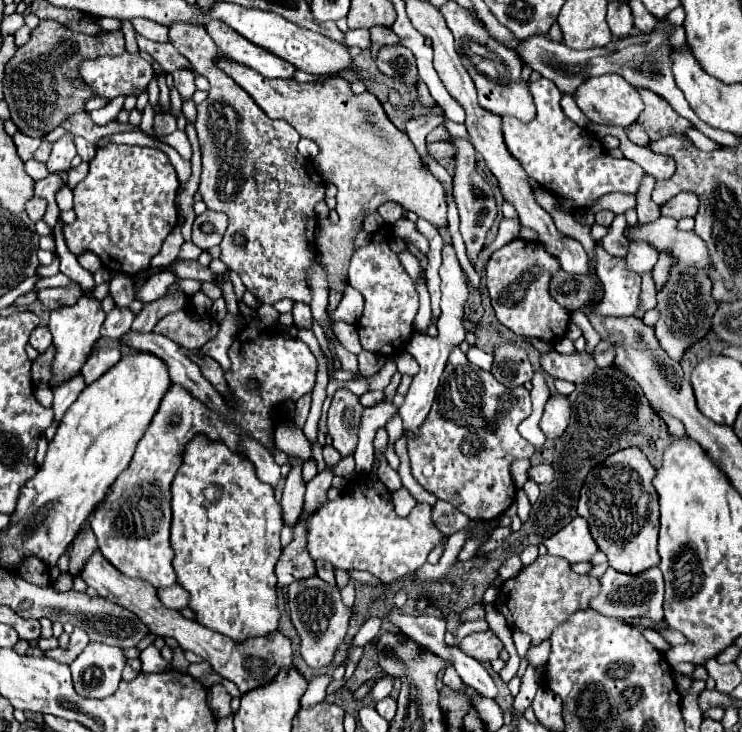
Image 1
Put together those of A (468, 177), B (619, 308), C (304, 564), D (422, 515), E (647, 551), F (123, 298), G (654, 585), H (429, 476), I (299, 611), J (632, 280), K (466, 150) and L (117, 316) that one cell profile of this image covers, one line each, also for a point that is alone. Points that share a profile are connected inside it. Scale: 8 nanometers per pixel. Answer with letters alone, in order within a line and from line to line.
A K
B J
C
D
E
F
G
H
I
L

